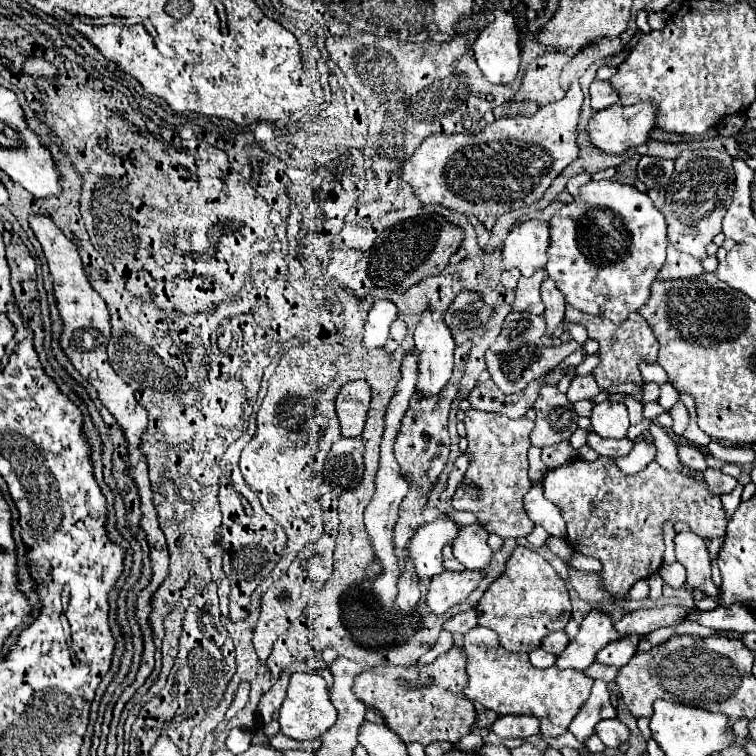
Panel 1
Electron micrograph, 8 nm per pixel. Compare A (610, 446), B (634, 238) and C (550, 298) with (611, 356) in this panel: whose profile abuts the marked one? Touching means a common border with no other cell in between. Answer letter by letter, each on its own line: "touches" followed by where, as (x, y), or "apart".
A: apart
B: touches (601, 317)
C: touches (560, 324)

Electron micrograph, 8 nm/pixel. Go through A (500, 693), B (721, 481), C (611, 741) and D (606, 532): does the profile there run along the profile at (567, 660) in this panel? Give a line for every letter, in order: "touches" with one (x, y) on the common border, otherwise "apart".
A: touches (569, 668)
B: apart
C: apart
D: apart

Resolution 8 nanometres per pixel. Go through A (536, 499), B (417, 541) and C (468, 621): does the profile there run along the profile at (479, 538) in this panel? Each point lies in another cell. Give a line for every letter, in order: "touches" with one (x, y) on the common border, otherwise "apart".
A: apart
B: touches (458, 536)
C: apart

